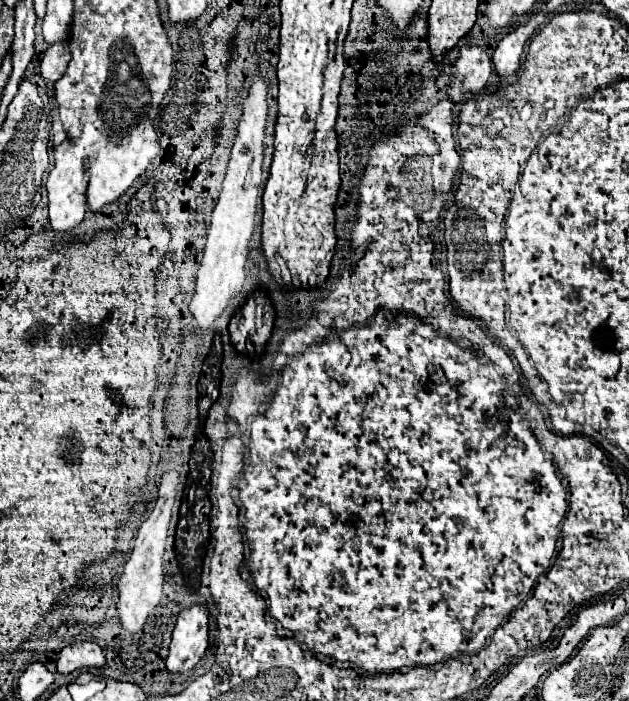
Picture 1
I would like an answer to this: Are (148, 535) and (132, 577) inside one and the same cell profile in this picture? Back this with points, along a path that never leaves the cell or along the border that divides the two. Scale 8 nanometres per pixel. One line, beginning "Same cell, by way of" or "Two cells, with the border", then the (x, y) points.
Same cell, by way of (142, 556)

